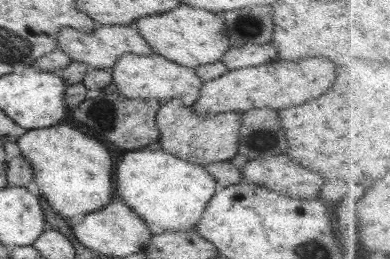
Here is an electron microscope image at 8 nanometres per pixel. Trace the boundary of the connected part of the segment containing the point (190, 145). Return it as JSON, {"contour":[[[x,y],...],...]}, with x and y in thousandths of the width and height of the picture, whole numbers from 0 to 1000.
{"contour":[[[464,382],[421,390],[397,452],[410,510],[405,544],[413,579],[482,629],[521,641],[592,618],[608,598],[608,552],[621,490],[618,444],[618,432],[585,429],[562,444],[515,448],[500,436],[490,409],[472,413]]]}

